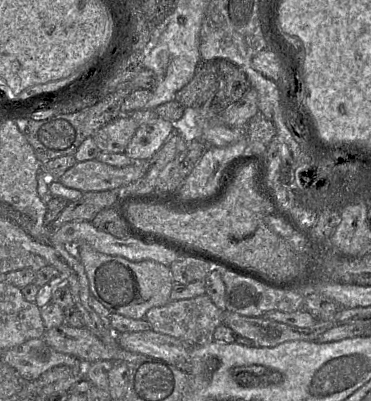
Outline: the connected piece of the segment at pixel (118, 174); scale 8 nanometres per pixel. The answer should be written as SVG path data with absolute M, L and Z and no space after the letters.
M94 159L77 162L57 180L82 193L100 192L125 188L143 173L144 163L133 162L125 167L114 167Z

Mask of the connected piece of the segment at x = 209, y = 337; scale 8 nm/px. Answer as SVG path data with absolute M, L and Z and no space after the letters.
M206 294L191 299L170 301L164 306L151 308L145 315L151 330L177 338L191 346L202 346L214 341L215 329L223 323L223 311Z

